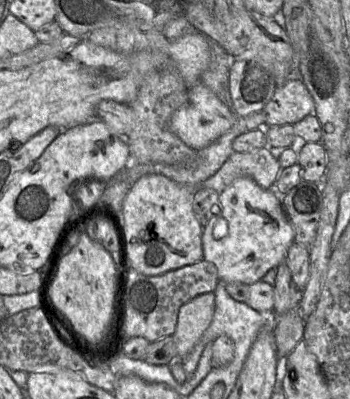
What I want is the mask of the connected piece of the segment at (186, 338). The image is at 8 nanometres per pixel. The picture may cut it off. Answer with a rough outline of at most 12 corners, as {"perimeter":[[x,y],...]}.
{"perimeter":[[204,293],[178,313],[176,358],[182,360],[212,322],[215,296]]}

